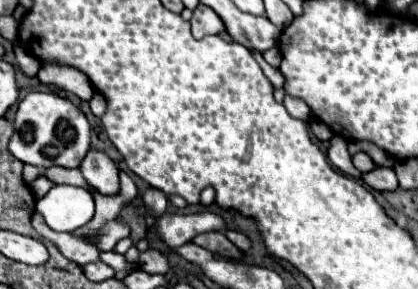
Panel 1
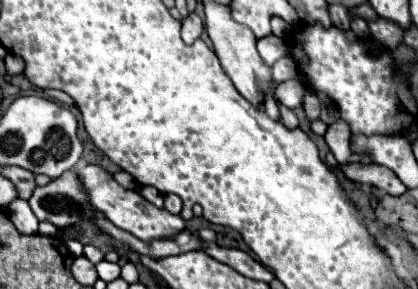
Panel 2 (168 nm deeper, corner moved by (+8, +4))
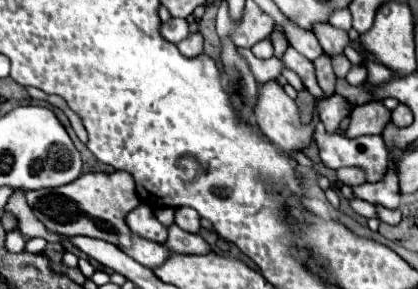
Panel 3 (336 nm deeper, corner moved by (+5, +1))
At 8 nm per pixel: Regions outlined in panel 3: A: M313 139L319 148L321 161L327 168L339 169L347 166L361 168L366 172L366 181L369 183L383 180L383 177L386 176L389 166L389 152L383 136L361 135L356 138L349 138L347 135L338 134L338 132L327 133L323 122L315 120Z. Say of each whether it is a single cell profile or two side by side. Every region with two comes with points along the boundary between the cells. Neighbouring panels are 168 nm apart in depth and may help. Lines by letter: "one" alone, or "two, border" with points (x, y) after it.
A: one

